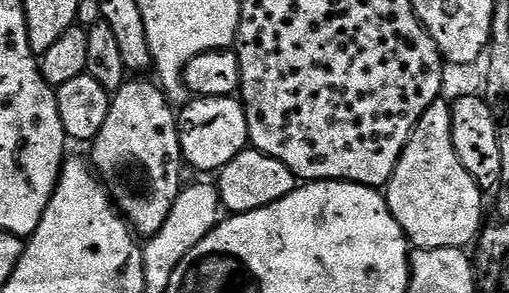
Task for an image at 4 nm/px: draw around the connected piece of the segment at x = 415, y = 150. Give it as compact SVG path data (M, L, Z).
M439 97L424 109L424 117L414 126L408 145L392 173L384 194L392 217L402 227L407 240L415 248L469 248L477 240L483 226L483 188L464 169L452 141L451 104Z

